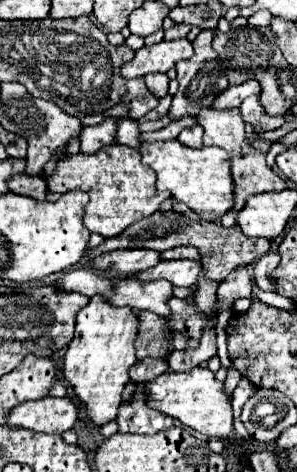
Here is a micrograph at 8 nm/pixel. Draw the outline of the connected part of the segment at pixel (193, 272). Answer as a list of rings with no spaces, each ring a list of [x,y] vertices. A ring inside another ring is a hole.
[[[161,260],[157,266],[143,270],[139,278],[143,282],[149,280],[169,280],[173,286],[193,286],[201,272],[199,260]]]

